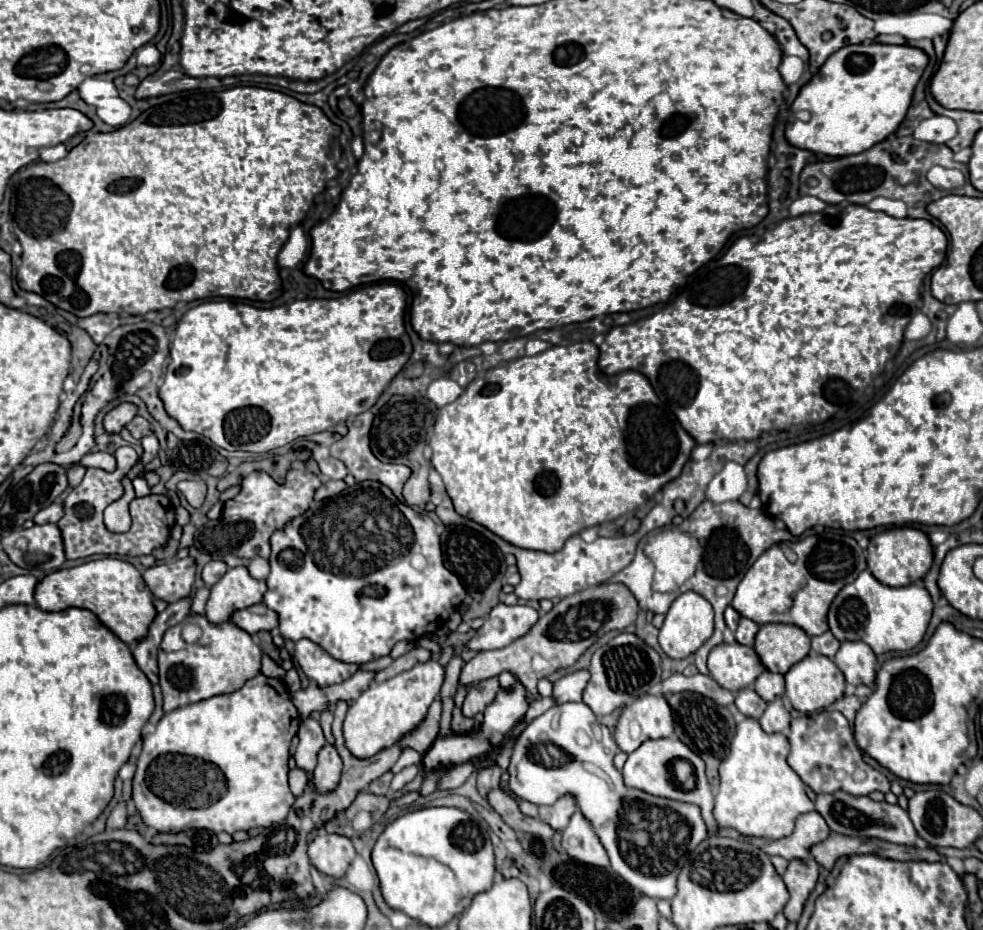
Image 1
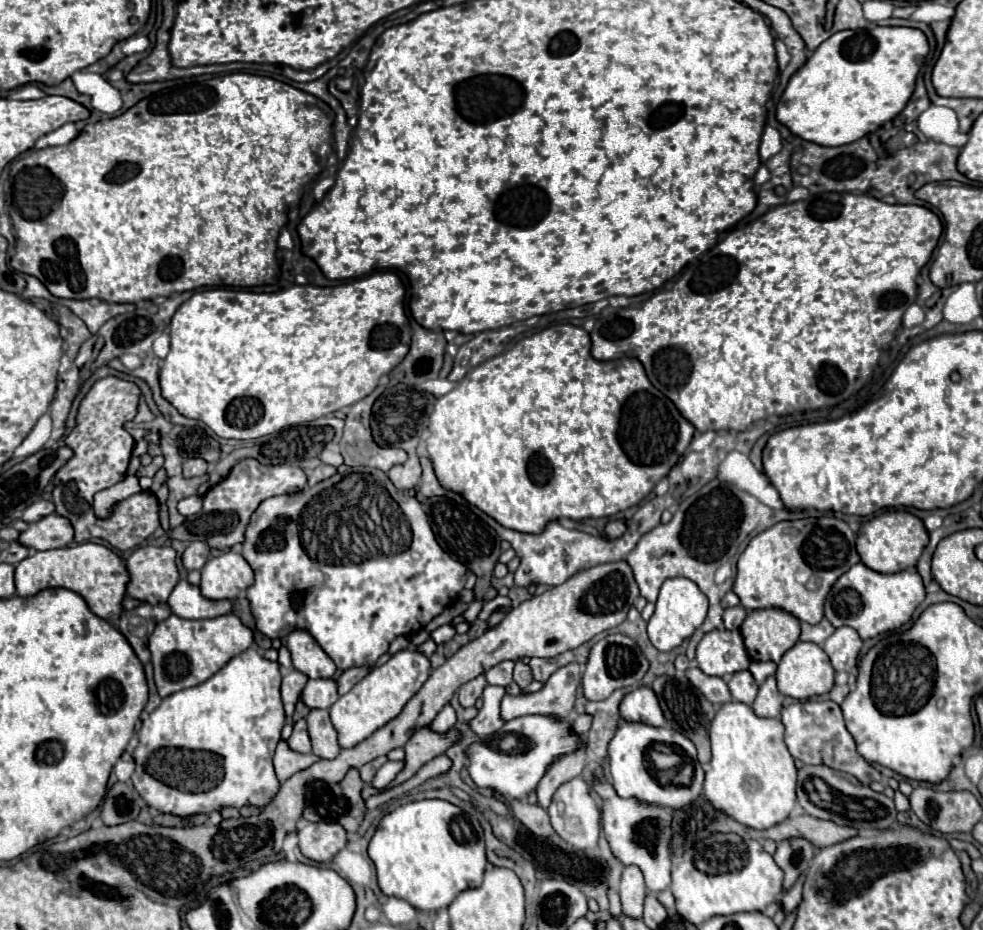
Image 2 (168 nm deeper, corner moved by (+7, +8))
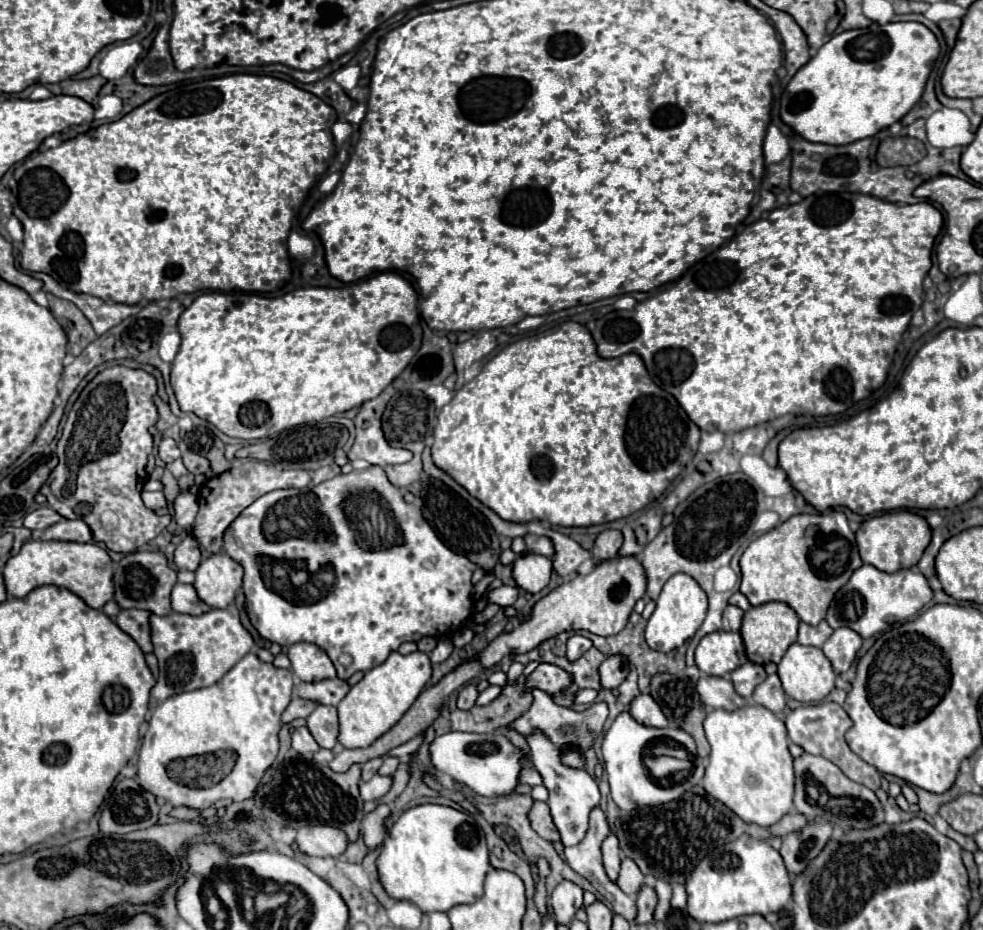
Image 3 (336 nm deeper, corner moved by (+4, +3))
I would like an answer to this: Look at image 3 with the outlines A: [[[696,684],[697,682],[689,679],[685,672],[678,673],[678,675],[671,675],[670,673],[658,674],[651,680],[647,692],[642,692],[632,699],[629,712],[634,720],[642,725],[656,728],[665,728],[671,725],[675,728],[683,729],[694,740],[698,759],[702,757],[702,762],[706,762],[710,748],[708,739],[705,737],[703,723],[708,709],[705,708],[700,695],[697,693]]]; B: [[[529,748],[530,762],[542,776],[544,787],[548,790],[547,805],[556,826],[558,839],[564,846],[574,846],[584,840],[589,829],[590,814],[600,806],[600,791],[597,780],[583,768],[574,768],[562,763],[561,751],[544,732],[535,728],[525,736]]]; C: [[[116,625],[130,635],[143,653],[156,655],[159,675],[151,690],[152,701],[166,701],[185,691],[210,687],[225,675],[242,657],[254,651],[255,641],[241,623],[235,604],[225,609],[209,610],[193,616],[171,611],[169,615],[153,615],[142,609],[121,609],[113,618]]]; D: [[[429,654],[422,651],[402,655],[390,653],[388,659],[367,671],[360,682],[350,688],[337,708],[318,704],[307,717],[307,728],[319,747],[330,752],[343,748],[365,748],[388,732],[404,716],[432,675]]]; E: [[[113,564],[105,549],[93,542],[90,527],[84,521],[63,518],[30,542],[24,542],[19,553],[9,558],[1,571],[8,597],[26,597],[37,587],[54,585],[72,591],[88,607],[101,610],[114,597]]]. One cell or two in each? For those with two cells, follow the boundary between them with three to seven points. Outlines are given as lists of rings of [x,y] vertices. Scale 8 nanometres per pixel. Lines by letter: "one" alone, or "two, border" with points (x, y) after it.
A: two, border (647, 692), (659, 706), (670, 724)
B: one
C: two, border (151, 614), (148, 620), (153, 651)
D: two, border (337, 708), (337, 740), (339, 744)
E: two, border (37, 535), (40, 539), (44, 540), (92, 542)

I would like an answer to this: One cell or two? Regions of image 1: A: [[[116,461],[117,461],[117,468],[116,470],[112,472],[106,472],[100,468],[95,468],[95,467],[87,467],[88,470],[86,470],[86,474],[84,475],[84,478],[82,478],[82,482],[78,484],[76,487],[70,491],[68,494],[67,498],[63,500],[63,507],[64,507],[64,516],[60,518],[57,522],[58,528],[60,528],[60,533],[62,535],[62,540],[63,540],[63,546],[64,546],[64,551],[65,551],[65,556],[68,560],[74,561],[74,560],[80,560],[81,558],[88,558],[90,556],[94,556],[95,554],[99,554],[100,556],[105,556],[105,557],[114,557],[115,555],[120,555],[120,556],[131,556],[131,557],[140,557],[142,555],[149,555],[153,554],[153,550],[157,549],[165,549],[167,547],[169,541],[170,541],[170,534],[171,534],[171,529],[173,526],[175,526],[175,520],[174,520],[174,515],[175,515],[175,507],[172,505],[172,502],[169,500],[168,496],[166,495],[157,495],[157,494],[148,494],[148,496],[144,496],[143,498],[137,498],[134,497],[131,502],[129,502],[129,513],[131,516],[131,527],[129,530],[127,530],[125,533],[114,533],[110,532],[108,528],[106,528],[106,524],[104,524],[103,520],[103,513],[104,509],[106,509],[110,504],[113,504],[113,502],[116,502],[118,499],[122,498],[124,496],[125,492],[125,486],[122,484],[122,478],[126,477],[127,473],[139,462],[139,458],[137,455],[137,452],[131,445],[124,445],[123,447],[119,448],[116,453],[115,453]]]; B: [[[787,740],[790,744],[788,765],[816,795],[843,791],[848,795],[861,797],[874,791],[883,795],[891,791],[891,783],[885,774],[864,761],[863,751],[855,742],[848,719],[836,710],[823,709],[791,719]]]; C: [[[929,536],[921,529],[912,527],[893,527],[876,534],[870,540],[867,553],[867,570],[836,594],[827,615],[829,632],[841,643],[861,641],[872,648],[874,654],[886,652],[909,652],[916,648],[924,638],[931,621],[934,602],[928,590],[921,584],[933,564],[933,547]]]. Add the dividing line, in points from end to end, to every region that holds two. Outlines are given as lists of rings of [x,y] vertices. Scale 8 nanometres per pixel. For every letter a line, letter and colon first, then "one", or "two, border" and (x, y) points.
A: one
B: one
C: two, border (867, 570), (880, 582), (890, 586), (920, 583)

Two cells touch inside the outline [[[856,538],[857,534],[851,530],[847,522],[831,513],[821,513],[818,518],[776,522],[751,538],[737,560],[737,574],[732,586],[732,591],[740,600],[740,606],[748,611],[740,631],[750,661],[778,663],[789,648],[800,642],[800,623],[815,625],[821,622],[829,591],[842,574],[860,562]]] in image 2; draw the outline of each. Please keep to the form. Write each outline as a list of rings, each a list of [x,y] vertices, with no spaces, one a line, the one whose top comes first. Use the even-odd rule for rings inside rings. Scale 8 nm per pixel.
[[[821,513],[818,518],[776,522],[751,538],[747,548],[739,556],[732,591],[737,594],[740,606],[747,611],[780,608],[796,616],[800,623],[819,624],[824,618],[824,604],[829,591],[842,574],[860,562],[856,538],[857,534],[851,530],[847,522],[831,513]]]
[[[762,608],[748,611],[740,631],[750,661],[778,663],[789,648],[793,648],[797,642],[800,642],[800,620],[780,608]]]

